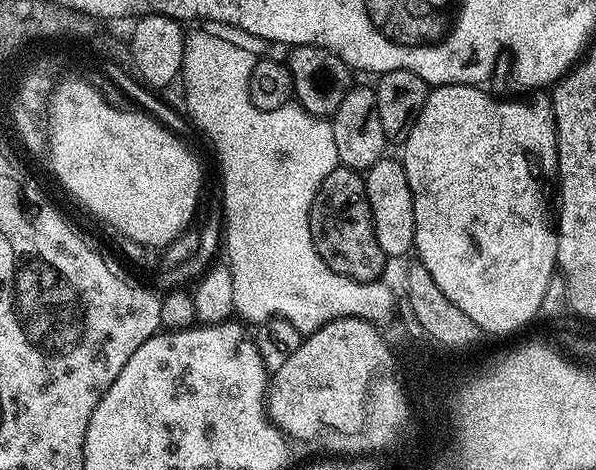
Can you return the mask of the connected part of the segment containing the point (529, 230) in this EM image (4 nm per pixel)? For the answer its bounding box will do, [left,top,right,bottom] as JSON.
[402,85,557,335]

